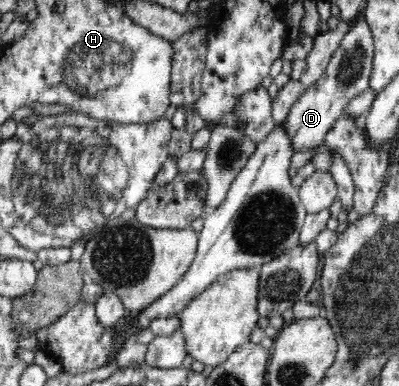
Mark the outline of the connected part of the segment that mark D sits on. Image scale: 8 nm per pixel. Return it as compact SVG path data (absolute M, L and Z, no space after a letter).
M358 19L340 41L324 75L305 89L298 101L292 105L286 119L278 123L281 129L285 129L285 135L292 145L294 153L302 152L303 154L325 147L328 132L332 131L336 120L343 115L346 105L356 95L360 95L362 91L370 88L369 81L372 79L372 71L374 71L374 55L375 48L371 30L363 19Z

